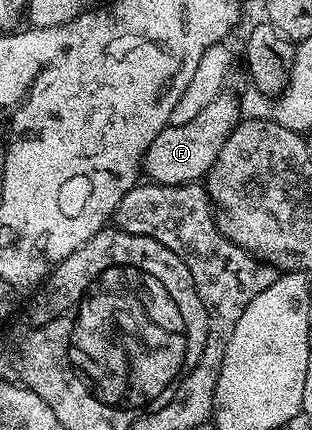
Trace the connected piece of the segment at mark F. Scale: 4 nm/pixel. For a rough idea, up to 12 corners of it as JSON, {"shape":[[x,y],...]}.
{"shape":[[222,91],[190,123],[170,123],[144,152],[158,185],[207,178],[241,120]]}

